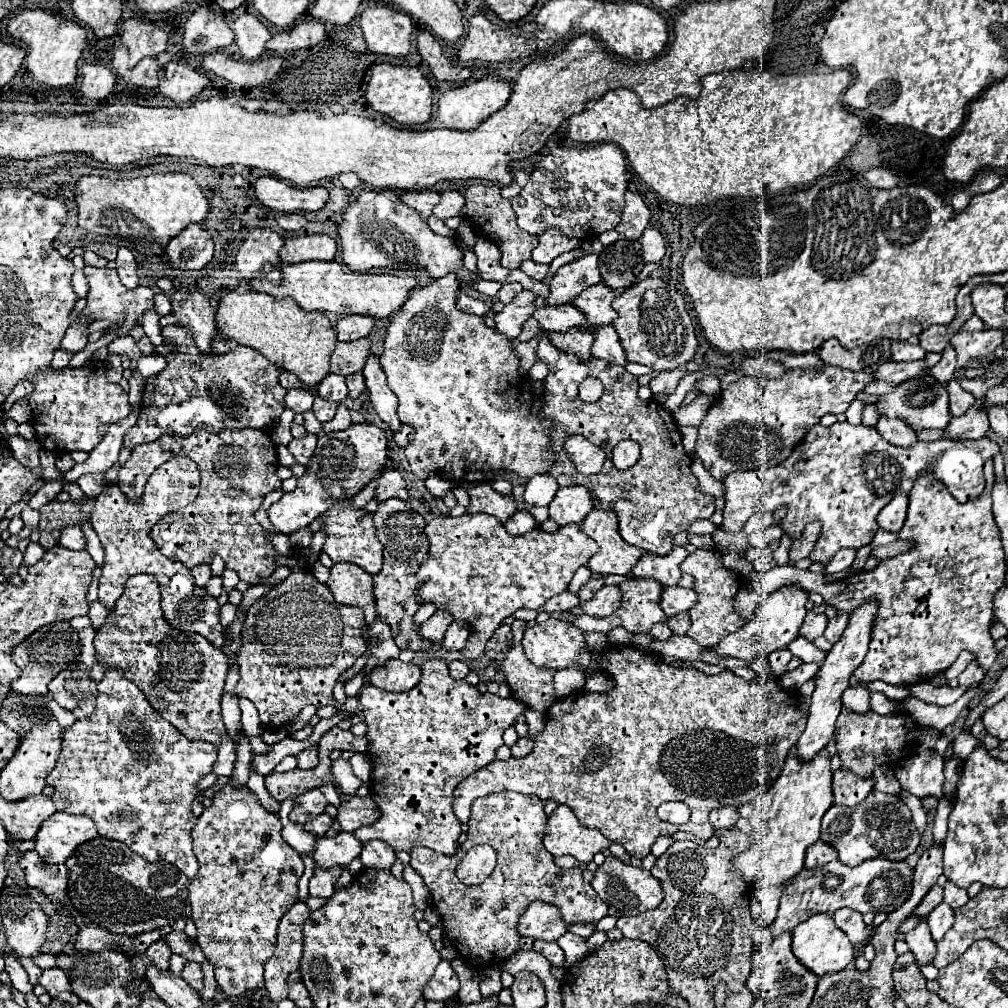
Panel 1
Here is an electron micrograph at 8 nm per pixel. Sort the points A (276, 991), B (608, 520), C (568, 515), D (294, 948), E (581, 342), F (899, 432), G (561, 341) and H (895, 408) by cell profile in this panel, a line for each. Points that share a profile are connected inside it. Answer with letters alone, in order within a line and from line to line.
A D
B
C
E G
F
H

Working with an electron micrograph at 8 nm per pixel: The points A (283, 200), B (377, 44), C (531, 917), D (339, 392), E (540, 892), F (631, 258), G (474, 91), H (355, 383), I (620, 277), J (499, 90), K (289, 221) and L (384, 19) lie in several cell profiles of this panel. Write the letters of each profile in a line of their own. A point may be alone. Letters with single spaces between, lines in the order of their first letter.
A
B L
C
D
E
F I
G J
H
K

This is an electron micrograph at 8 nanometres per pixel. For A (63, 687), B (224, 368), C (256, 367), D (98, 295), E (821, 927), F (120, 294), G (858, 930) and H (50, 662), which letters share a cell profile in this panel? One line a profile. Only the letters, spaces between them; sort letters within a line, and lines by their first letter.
A
B C
D F
E
G
H

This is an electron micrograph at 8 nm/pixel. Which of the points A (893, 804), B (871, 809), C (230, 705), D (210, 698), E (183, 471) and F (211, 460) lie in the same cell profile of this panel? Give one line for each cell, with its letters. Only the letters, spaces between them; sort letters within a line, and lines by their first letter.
A B
C
D
E
F

